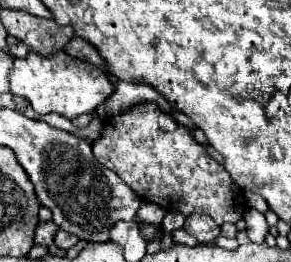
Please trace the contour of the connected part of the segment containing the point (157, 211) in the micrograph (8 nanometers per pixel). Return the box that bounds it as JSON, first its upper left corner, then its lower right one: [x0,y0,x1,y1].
[137,201,165,226]

